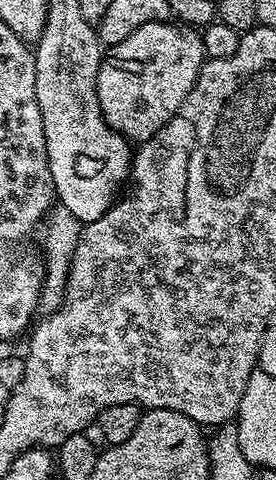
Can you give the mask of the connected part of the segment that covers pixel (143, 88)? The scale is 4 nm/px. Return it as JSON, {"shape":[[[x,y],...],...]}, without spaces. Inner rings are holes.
{"shape":[[[174,20],[140,24],[140,28],[136,28],[128,40],[120,40],[120,44],[109,47],[98,65],[96,92],[104,120],[131,143],[146,142],[153,134],[160,132],[160,128],[164,128],[164,124],[176,116],[184,100],[188,100],[188,92],[192,92],[196,76],[200,76],[200,68],[206,59],[201,33],[195,27],[183,26]]]}

